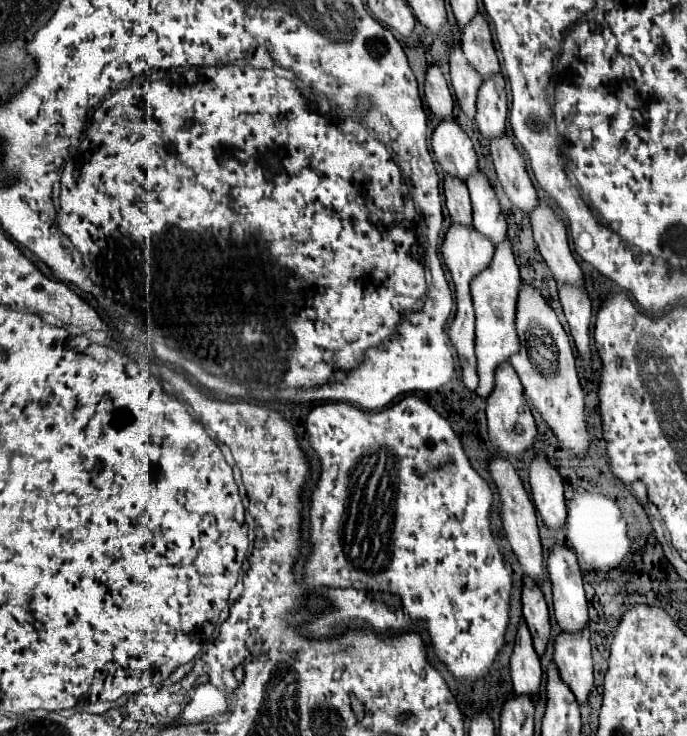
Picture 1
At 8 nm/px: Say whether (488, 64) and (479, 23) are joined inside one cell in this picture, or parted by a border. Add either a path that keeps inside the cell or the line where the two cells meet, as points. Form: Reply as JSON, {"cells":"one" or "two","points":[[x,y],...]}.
{"cells":"one","points":[[483,58]]}

